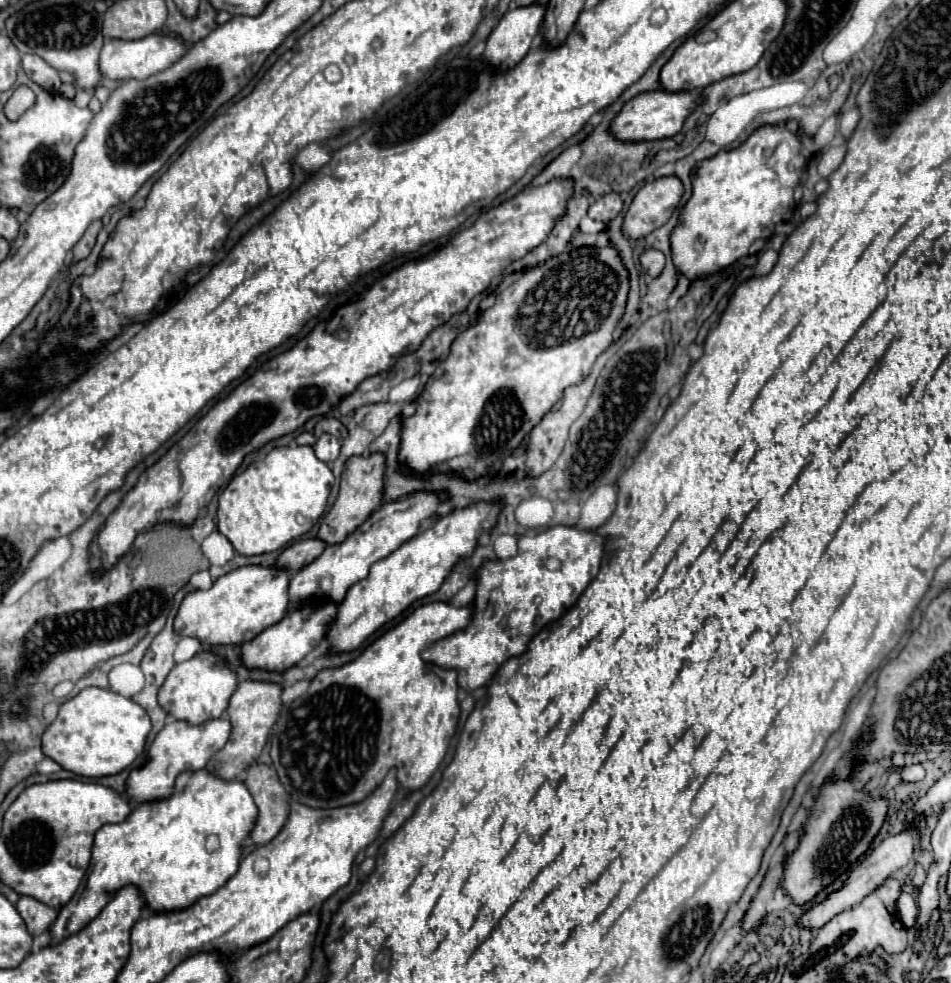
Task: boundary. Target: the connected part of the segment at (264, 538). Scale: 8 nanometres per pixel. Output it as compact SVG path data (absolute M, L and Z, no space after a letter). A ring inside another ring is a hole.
M281 446L273 448L263 460L251 462L249 468L235 474L227 488L219 494L217 506L217 528L227 536L233 548L241 556L255 556L283 548L287 542L303 536L313 528L319 516L325 512L329 490L333 482L333 472L325 462L321 462L311 446Z

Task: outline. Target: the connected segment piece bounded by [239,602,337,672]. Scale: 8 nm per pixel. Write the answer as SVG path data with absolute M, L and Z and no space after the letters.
M303 604L301 610L291 610L285 614L283 622L269 626L259 636L255 636L251 642L245 642L239 648L239 656L243 658L243 666L251 666L257 670L269 670L269 672L283 672L291 666L295 666L305 654L309 654L319 642L325 640L325 632L329 622L335 620L337 606L327 604Z

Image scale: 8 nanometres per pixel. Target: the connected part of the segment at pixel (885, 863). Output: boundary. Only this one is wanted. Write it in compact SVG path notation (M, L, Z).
M915 822L913 828L905 828L905 830L897 832L897 834L889 834L877 848L871 850L871 854L867 854L867 858L865 858L859 866L855 866L855 868L849 872L849 876L845 878L845 882L843 882L843 886L841 886L839 890L831 892L823 902L817 902L817 904L813 904L811 908L807 908L807 910L797 918L797 926L805 928L805 930L821 928L821 926L827 924L833 916L837 916L839 912L843 912L843 910L859 904L867 894L871 894L873 890L877 890L877 888L885 882L885 878L889 878L893 872L897 872L899 868L903 868L903 866L913 858L913 850L919 846L919 832L921 832L921 828L923 828L923 824Z

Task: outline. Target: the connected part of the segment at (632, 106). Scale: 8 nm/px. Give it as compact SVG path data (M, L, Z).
M653 90L643 92L625 102L621 112L611 120L609 134L621 142L651 142L661 138L675 136L687 116L693 112L695 106L701 104L701 96L697 92L667 92L667 90Z

